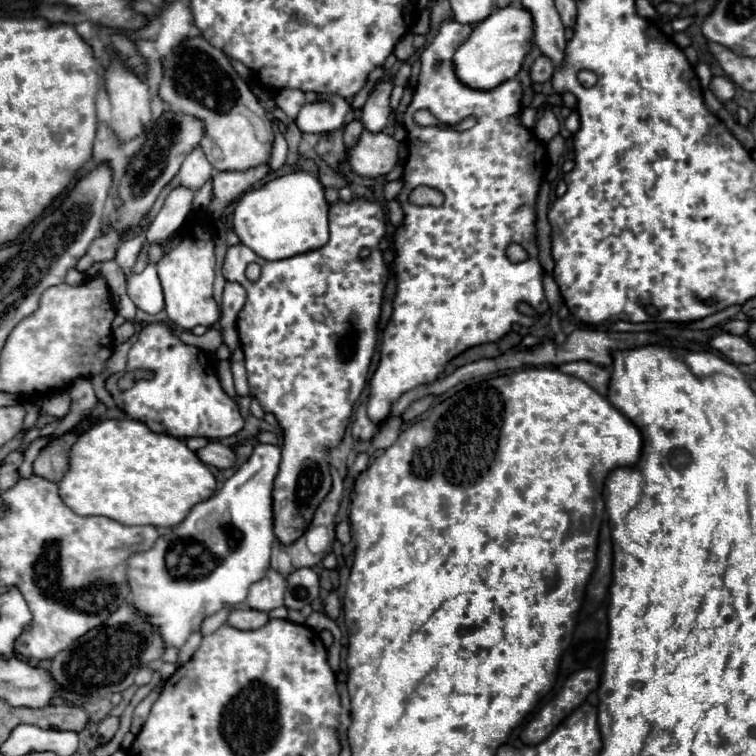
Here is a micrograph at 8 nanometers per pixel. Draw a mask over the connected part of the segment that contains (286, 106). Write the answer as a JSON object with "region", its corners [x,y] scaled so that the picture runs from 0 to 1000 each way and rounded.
{"region":[[[373,118],[365,123],[365,136],[384,157],[389,157],[397,142],[405,136],[405,126],[394,118]]]}

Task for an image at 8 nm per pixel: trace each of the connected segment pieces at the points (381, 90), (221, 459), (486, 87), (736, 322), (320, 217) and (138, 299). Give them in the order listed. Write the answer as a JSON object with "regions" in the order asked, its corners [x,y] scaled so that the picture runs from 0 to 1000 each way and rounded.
{"regions":[[[[503,107],[489,123],[484,139],[479,142],[479,165],[489,176],[503,176],[516,155],[516,120],[519,107]]],[[[275,583],[275,589],[270,589],[267,594],[259,597],[259,602],[275,612],[275,615],[283,615],[288,620],[299,620],[299,618],[307,618],[310,615],[310,599],[304,591],[294,589],[291,583]]],[[[667,9],[656,12],[646,25],[632,30],[619,52],[606,62],[598,75],[603,104],[632,120],[648,120],[661,110],[680,104],[690,89],[690,81],[704,60],[704,22],[693,9]]],[[[968,422],[968,425],[963,425],[963,427],[955,433],[955,438],[968,440],[968,443],[984,443],[984,440],[989,438],[989,427],[987,427],[987,425],[979,425],[979,422]]],[[[405,226],[365,234],[317,261],[307,284],[307,300],[317,313],[317,321],[354,345],[423,329],[434,321],[434,269],[429,263],[429,247]]],[[[198,348],[190,361],[169,361],[167,364],[169,393],[177,403],[193,414],[209,414],[217,409],[217,390],[206,364],[206,351]]]]}

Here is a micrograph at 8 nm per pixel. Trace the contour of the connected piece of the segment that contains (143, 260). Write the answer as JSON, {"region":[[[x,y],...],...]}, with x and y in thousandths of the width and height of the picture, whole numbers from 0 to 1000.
{"region":[[[241,245],[233,247],[220,261],[212,282],[206,284],[206,290],[198,295],[198,300],[193,306],[193,319],[185,329],[177,358],[188,358],[198,348],[198,343],[196,343],[198,324],[214,324],[233,303],[238,303],[238,298],[246,292],[246,287],[251,282],[254,263],[257,263],[257,253],[246,253],[246,247],[241,247]]]}

